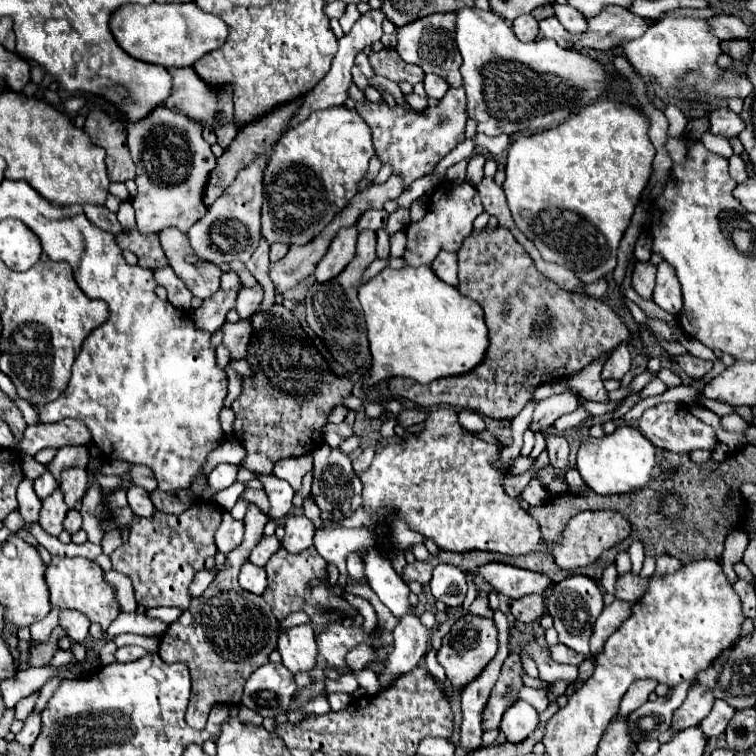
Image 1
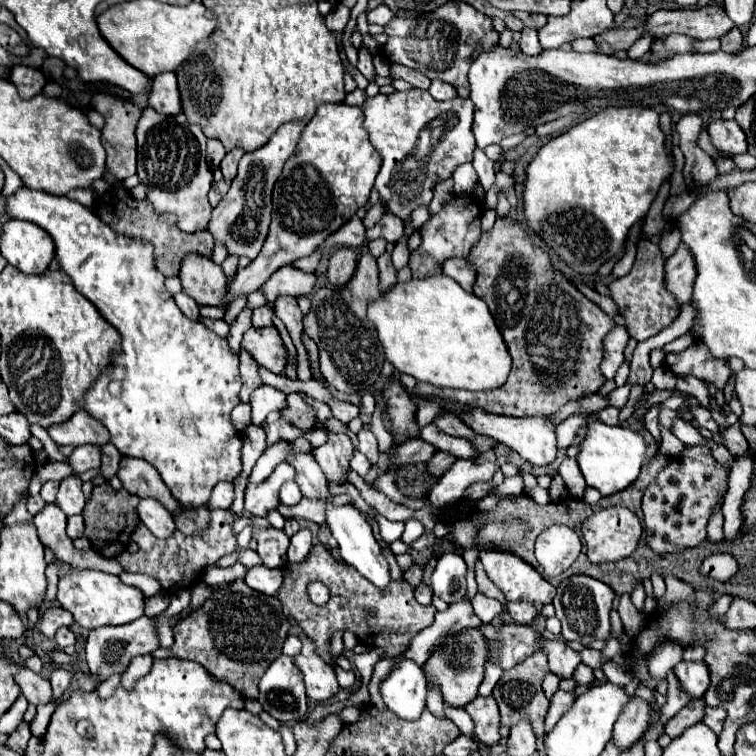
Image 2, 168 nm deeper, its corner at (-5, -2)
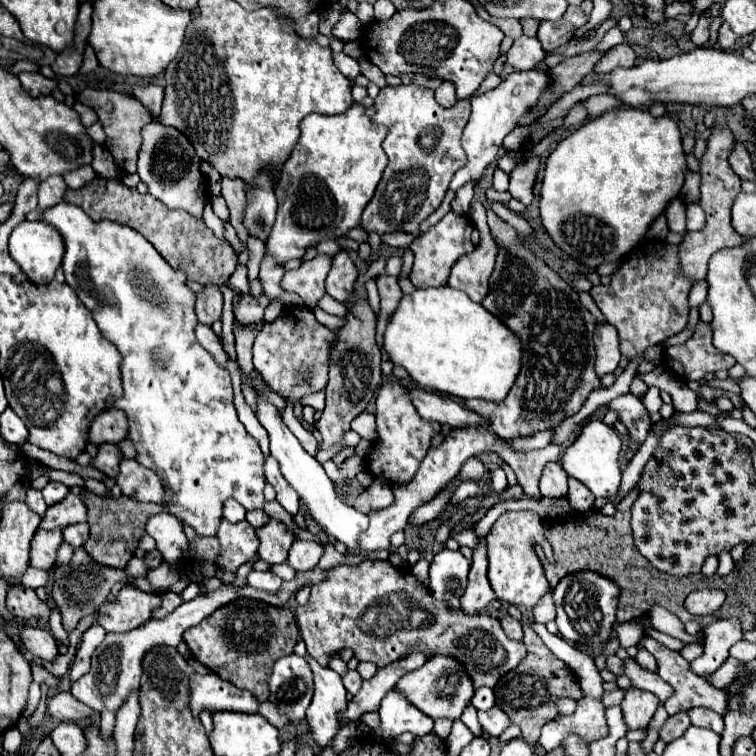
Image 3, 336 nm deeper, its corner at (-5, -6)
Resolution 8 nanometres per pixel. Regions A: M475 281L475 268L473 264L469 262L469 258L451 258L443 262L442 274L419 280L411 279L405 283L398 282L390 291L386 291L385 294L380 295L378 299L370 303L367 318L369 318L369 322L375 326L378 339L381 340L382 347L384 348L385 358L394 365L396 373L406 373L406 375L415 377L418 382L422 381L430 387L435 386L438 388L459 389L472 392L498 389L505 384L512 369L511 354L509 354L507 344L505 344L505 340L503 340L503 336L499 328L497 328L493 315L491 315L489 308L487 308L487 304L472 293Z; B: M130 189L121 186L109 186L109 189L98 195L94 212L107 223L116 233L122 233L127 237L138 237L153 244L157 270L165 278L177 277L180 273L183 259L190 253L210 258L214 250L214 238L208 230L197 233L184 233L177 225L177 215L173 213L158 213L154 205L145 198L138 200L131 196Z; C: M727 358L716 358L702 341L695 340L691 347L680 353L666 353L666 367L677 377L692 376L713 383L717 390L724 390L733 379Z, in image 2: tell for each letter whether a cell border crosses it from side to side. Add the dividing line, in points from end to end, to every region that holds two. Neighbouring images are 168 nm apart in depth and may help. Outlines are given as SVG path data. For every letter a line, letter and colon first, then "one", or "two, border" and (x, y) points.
A: two, border (442, 274), (446, 274), (465, 290), (471, 292)
B: one
C: one

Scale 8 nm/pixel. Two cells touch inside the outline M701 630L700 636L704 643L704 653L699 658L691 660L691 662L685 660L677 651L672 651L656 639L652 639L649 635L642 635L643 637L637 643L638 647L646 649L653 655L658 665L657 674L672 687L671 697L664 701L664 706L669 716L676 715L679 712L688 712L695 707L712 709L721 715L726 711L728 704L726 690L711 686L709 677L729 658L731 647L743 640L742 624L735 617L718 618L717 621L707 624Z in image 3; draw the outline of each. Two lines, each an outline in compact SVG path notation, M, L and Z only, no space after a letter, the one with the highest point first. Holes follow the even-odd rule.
M735 617L718 618L701 630L704 653L691 660L690 667L695 675L709 680L712 672L729 658L731 647L743 640L744 632L740 620Z
M649 635L642 636L637 646L646 649L653 655L658 665L657 674L672 687L671 697L669 697L667 701L664 701L664 706L669 716L676 715L676 713L679 712L688 712L695 707L712 709L721 715L725 713L728 704L725 689L717 689L711 686L709 680L704 680L702 677L695 675L695 672L691 671L690 661L685 660L677 651L672 651L670 648L659 643L656 639L649 637Z

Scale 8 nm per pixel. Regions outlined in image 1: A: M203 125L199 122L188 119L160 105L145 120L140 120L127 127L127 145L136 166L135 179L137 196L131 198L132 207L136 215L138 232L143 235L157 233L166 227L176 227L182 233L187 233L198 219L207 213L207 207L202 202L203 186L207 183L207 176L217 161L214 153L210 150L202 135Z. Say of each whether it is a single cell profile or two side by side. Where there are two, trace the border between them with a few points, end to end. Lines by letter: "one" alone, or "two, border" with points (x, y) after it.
A: one

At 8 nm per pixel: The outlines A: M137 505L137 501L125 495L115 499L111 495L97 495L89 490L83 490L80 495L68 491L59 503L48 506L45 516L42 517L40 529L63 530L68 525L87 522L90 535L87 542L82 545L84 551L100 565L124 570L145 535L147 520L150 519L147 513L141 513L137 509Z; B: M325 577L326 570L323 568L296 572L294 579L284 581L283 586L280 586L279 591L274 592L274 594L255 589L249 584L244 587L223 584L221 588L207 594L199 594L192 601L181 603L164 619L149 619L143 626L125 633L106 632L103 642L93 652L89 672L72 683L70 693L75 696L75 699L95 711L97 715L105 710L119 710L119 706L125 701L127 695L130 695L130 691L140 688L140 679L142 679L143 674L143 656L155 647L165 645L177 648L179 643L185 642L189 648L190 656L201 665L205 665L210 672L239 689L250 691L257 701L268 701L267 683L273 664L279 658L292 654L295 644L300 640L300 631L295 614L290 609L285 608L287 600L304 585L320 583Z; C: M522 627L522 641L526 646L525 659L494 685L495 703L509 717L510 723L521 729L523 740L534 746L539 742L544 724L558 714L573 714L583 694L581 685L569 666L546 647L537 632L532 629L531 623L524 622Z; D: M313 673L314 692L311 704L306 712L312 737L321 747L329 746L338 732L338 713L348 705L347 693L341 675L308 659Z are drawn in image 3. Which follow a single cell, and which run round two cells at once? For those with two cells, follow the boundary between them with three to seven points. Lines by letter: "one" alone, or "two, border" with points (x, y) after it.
A: two, border (79, 496), (85, 505), (87, 521)
B: two, border (284, 606), (274, 606), (257, 598), (237, 597), (191, 626), (181, 636), (182, 641)
C: two, border (578, 701), (575, 698), (561, 696), (555, 702), (558, 713)
D: one

